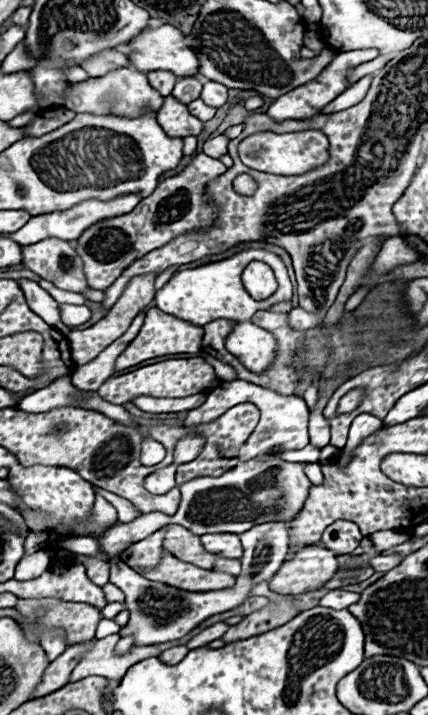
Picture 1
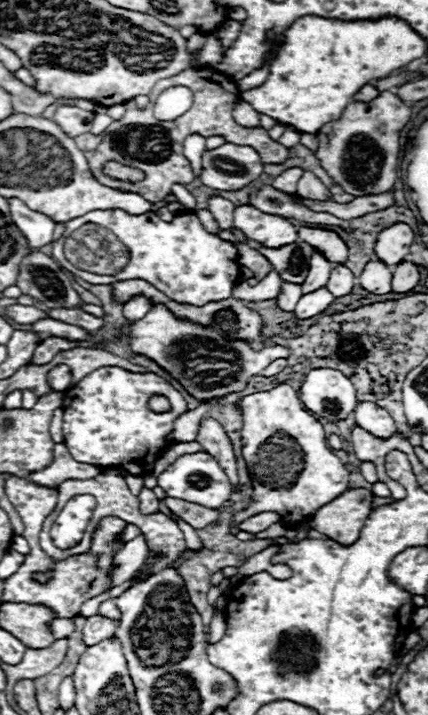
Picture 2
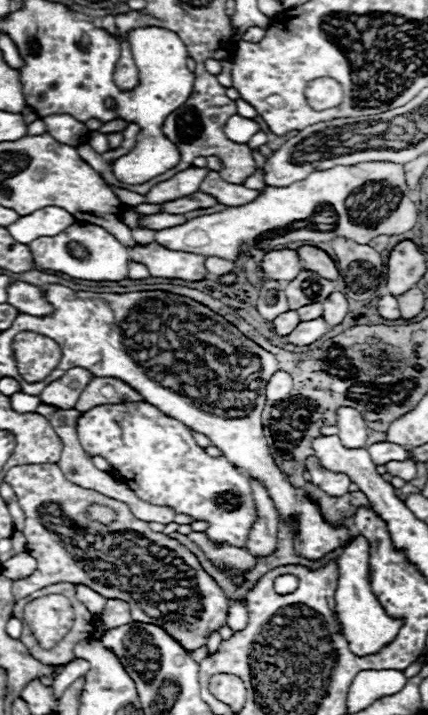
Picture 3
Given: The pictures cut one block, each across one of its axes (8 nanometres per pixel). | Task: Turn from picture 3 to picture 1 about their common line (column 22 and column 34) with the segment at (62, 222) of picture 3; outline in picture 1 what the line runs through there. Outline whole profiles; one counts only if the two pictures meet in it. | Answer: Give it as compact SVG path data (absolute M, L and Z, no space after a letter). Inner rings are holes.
M126 194L126 196L118 196L114 200L108 200L108 202L100 202L100 200L86 200L70 210L58 210L58 212L46 212L46 214L38 214L38 216L32 216L18 232L12 232L8 234L14 242L22 244L22 246L30 246L30 244L36 244L40 240L46 240L46 238L58 238L58 240L66 240L66 242L74 242L78 240L78 236L82 236L82 232L86 228L90 228L92 224L100 222L100 220L106 220L106 218L114 218L114 216L122 216L130 210L134 210L138 206L142 198L136 196L136 194Z

